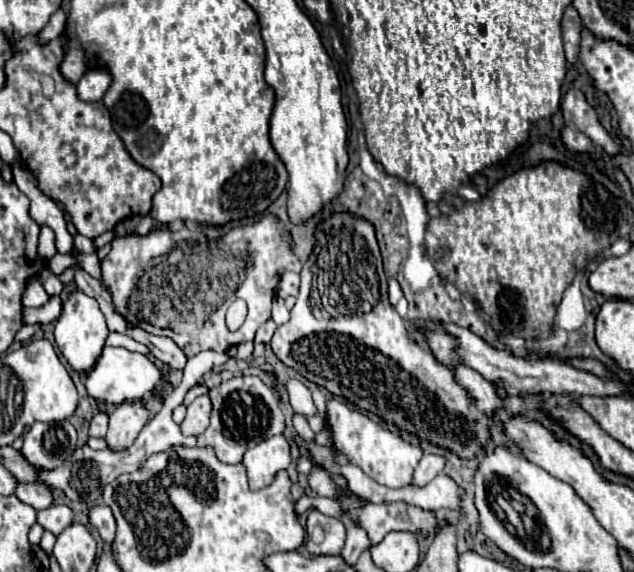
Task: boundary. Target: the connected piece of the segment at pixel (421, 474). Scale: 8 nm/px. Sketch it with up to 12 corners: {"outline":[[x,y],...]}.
{"outline":[[424,456],[412,476],[422,488],[444,470],[444,458]]}

